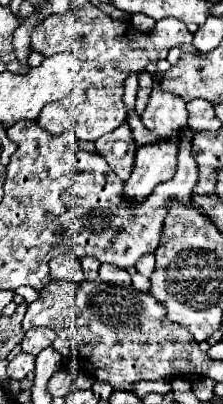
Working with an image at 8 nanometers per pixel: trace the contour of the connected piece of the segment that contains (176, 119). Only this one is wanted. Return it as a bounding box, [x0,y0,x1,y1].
[141,87,187,137]

